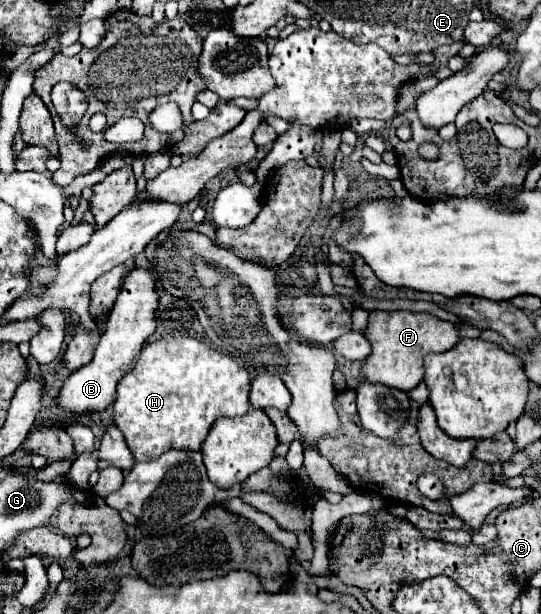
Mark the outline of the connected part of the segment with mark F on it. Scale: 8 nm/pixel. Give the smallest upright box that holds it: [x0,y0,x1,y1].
[362,311,460,391]

